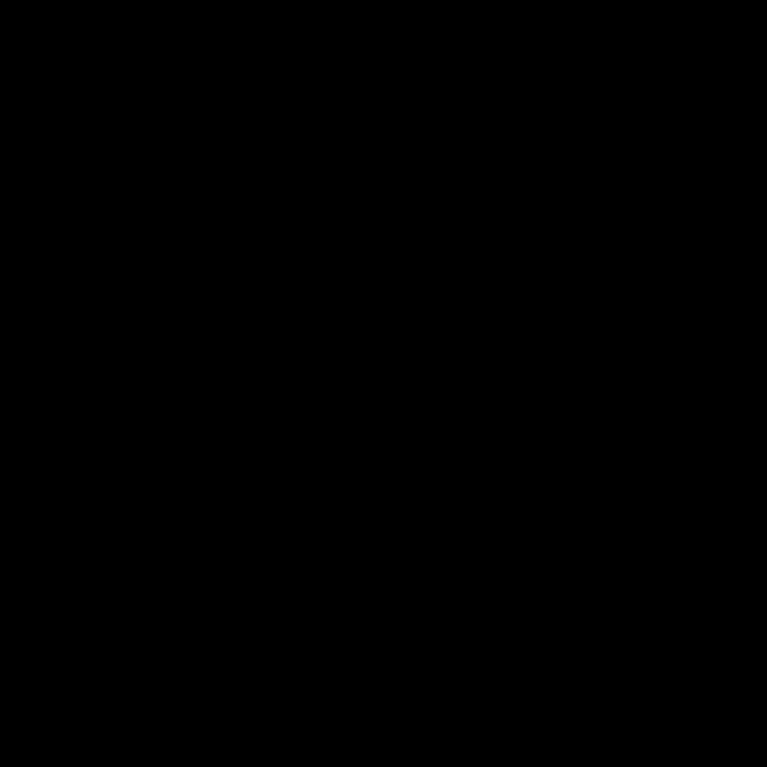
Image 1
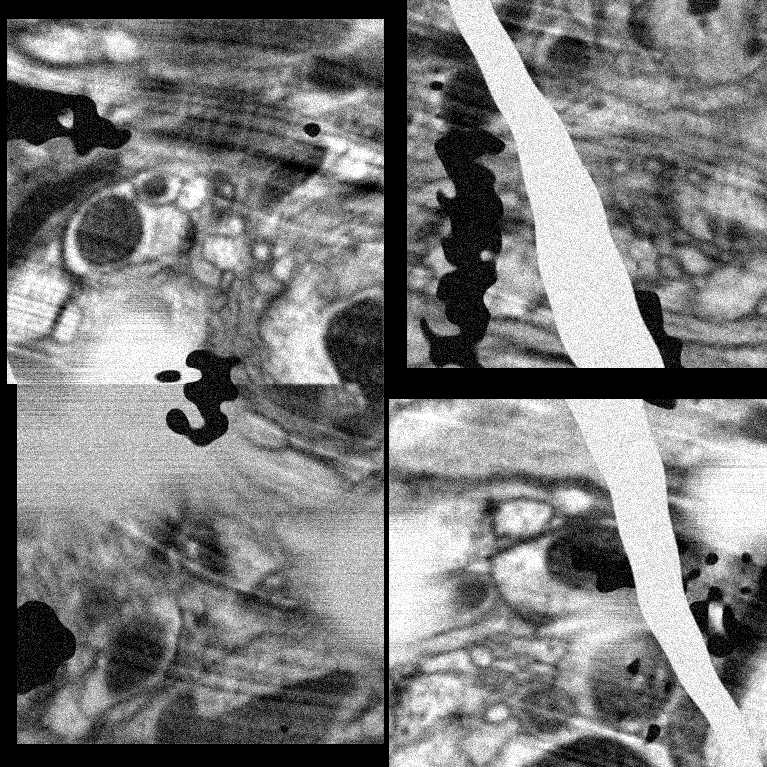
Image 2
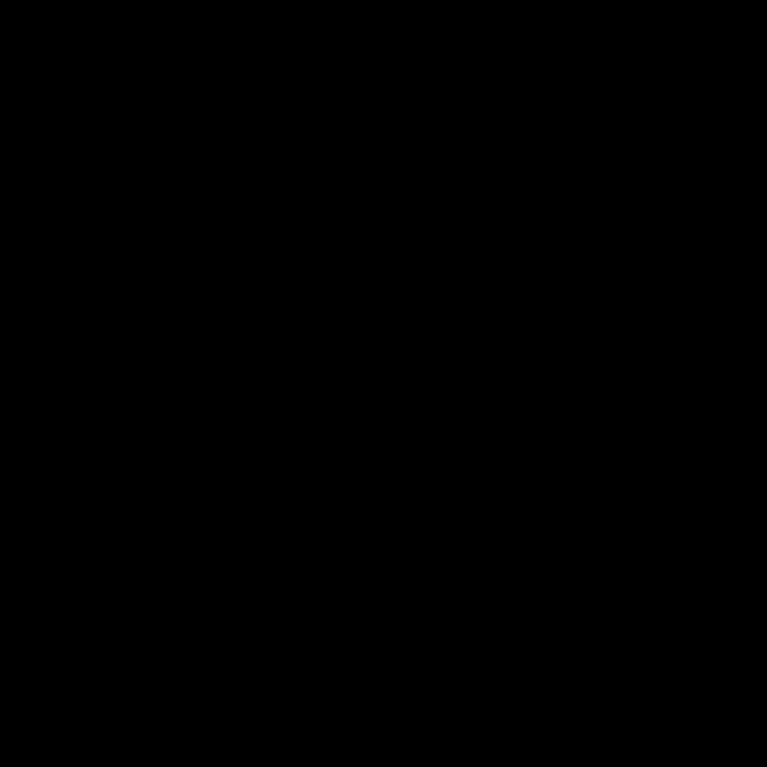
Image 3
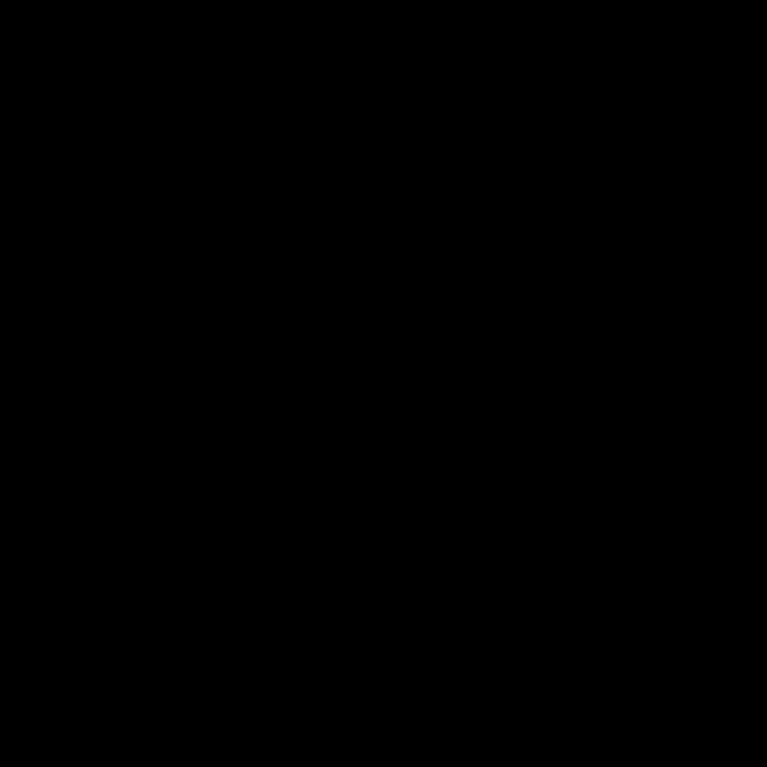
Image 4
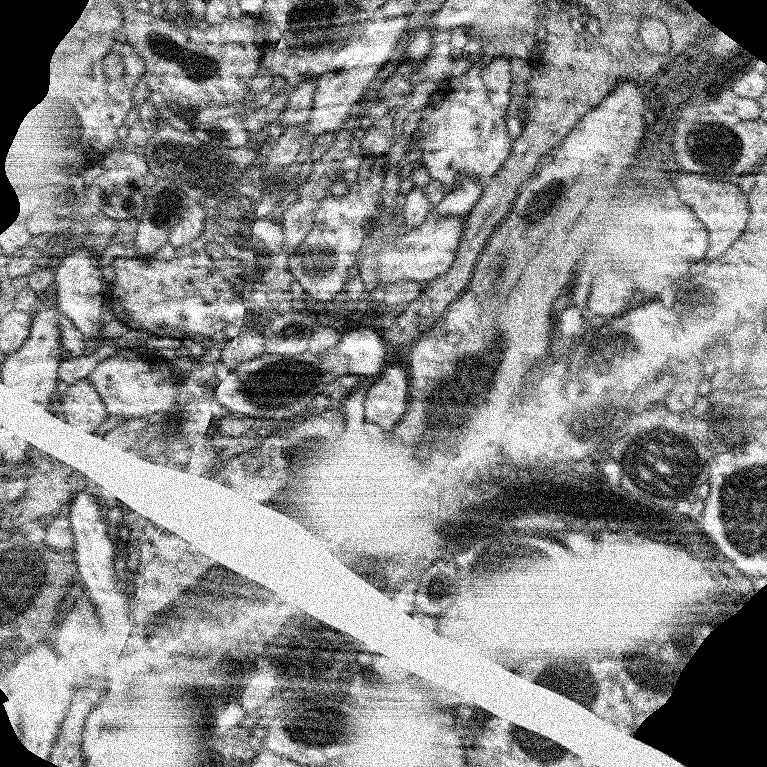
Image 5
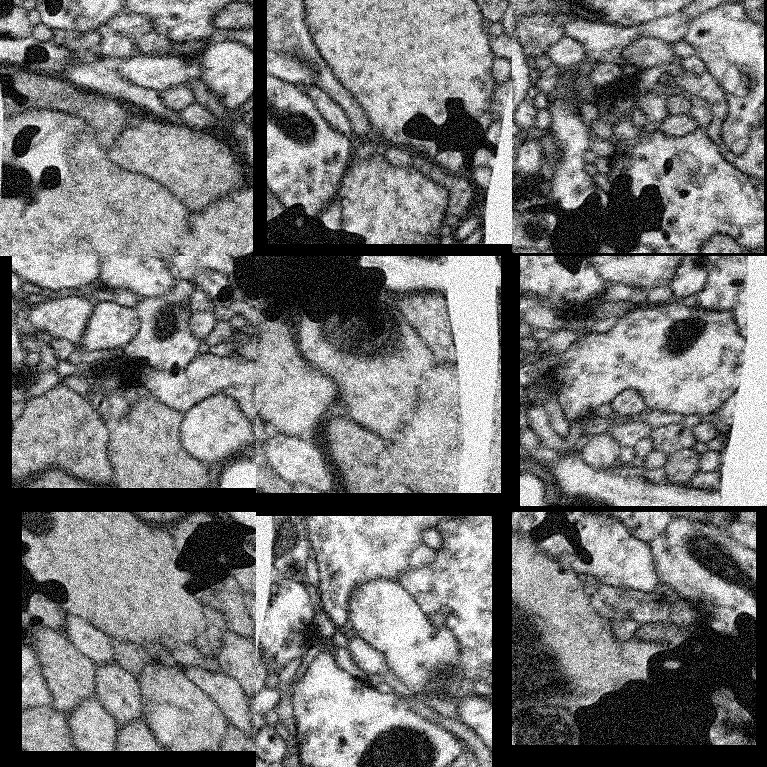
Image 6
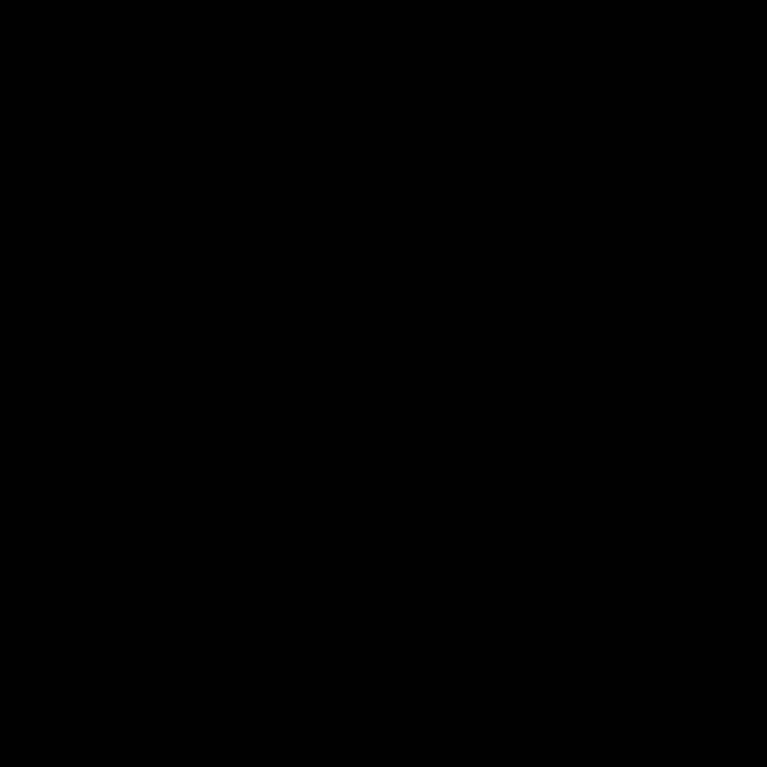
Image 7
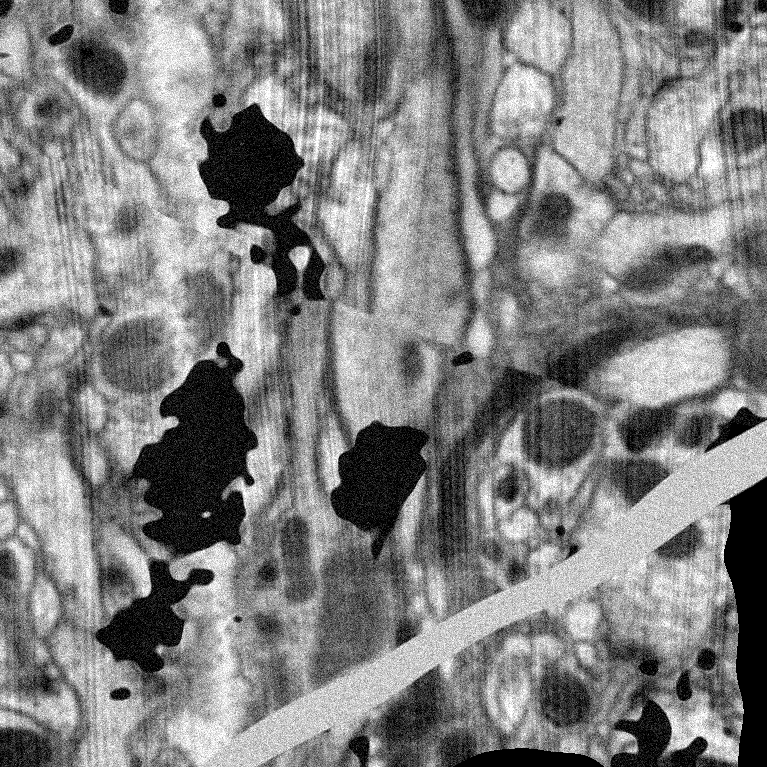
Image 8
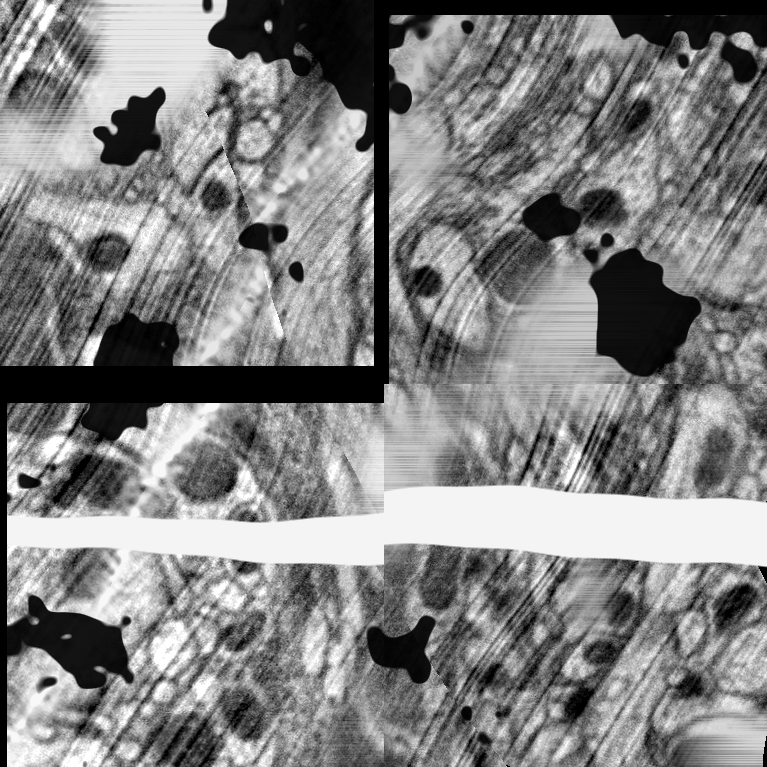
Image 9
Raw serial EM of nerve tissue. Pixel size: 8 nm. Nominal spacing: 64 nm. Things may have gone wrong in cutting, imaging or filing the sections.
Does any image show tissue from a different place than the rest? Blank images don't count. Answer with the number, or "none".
6

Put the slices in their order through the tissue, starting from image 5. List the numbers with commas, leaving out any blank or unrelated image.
5, 2, 8, 9

